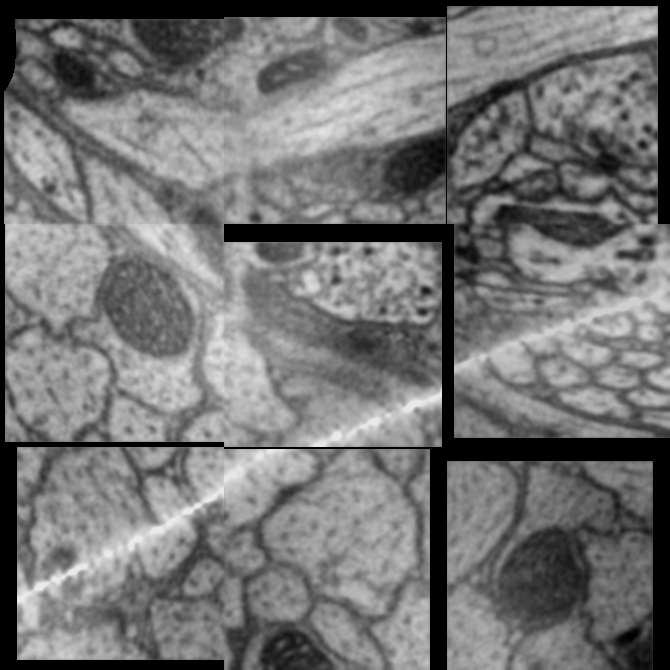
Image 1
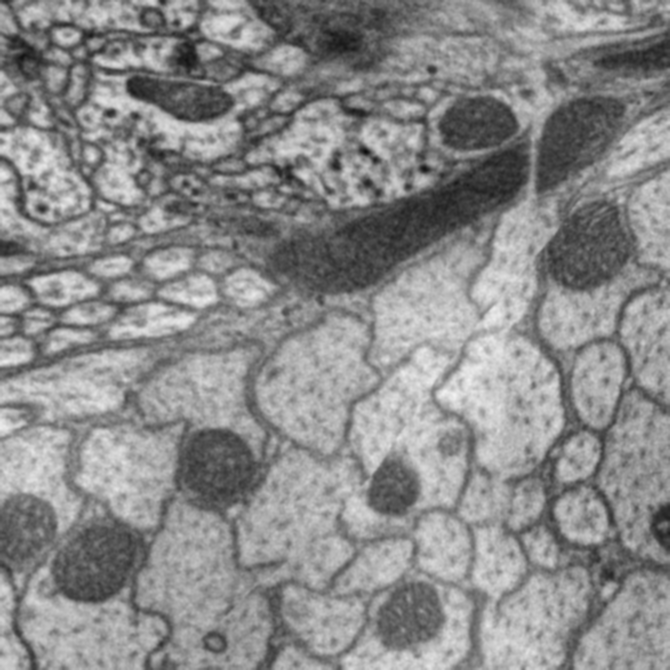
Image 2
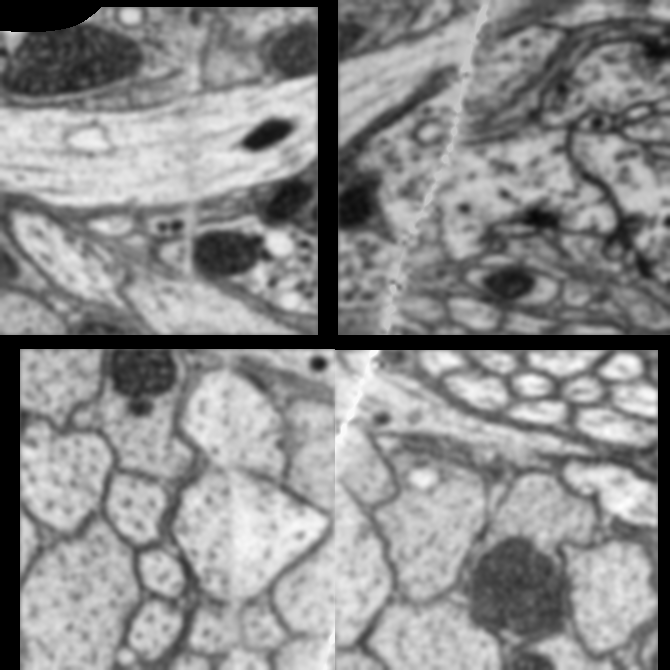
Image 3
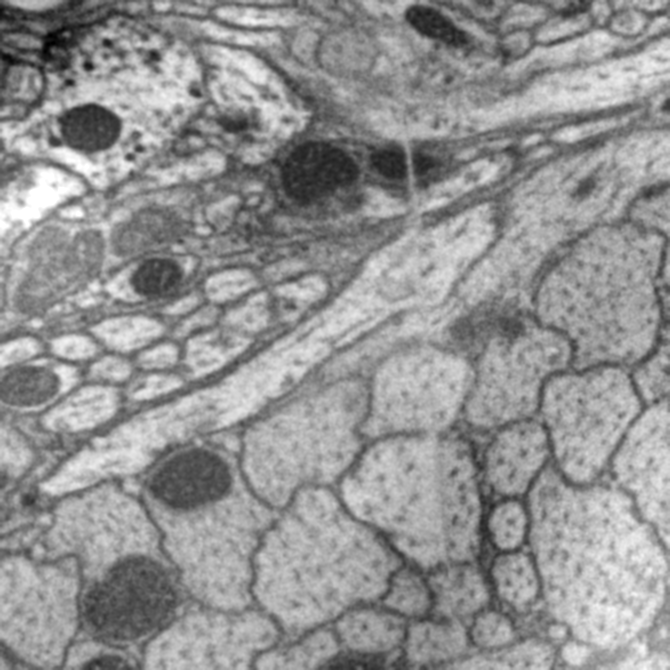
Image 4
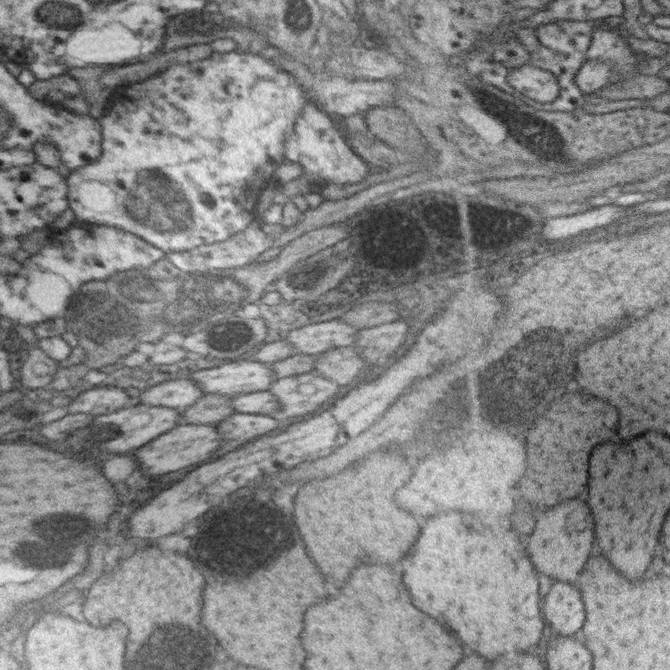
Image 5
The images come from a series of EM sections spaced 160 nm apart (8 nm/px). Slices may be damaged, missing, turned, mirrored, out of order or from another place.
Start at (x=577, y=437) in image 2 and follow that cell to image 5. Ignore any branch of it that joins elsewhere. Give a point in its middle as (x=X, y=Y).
(x=564, y=608)

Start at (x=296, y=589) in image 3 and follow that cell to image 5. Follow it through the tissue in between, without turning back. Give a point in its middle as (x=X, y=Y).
(x=372, y=642)

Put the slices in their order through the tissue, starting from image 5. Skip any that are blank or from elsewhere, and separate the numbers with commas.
5, 4, 3, 1, 2

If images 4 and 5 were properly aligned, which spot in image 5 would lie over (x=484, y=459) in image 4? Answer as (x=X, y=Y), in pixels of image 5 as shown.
(x=541, y=521)

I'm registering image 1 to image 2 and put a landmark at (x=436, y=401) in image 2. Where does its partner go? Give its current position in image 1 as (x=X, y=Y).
(x=313, y=458)

